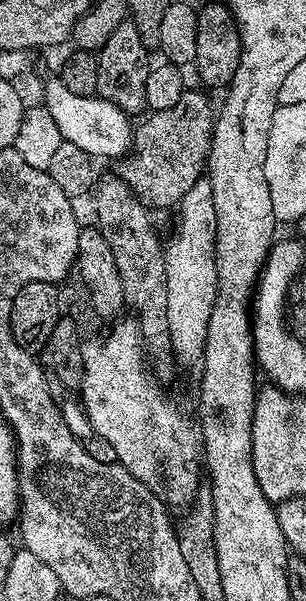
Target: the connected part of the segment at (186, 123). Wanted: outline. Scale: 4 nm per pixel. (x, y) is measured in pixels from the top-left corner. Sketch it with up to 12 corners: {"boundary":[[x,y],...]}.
{"boundary":[[183,90],[133,127],[120,174],[173,203],[203,177],[216,110]]}

